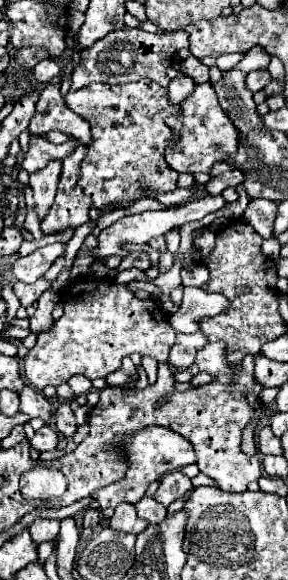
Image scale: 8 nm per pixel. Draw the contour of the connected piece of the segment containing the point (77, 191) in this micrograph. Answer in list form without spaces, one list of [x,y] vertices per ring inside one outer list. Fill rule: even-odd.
[[[78,145],[78,149],[62,161],[62,173],[58,183],[56,201],[50,207],[50,213],[42,219],[40,227],[42,231],[56,233],[66,227],[80,227],[88,223],[88,211],[90,211],[90,199],[84,195],[84,191],[78,187],[78,167],[80,161],[86,155],[86,147]]]

